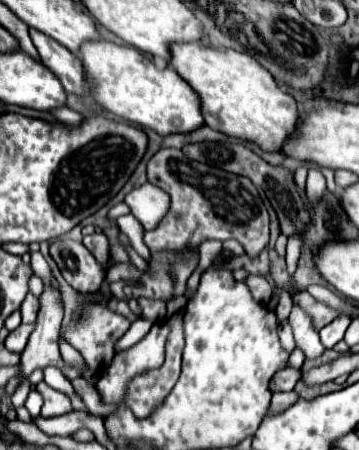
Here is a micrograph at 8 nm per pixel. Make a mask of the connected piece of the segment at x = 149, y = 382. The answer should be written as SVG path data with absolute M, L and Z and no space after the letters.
M178 297L174 301L170 301L166 307L168 307L168 313L166 317L172 319L172 333L170 333L170 339L168 339L168 345L166 345L166 363L156 369L156 371L150 371L146 375L140 375L134 379L134 383L130 383L128 387L128 395L126 395L126 405L136 413L136 417L148 417L152 415L152 411L156 411L164 399L168 397L168 393L172 391L172 387L176 385L178 381L178 375L180 375L180 361L182 361L182 349L184 349L184 335L182 335L182 321L180 321L180 313L184 311L184 305L186 305L186 299L184 297Z

